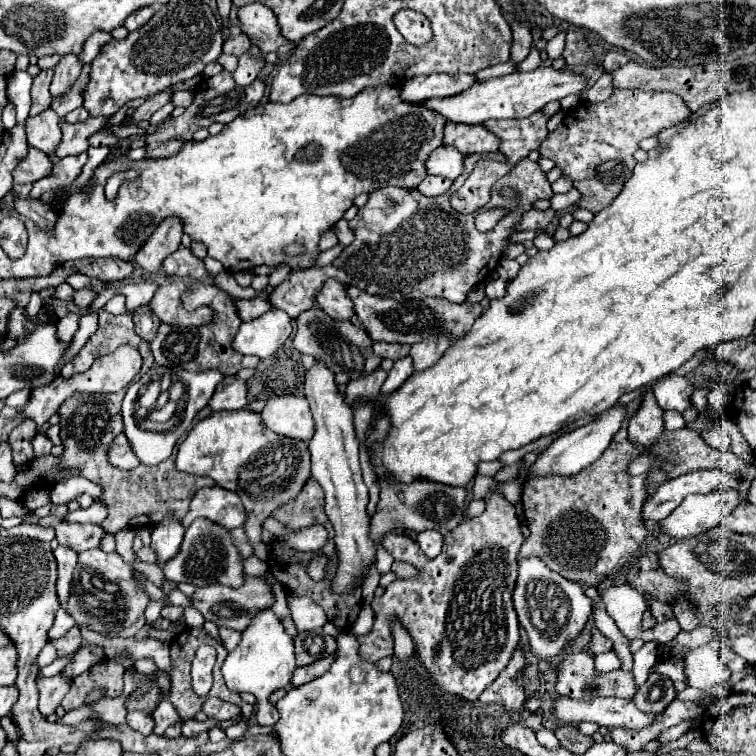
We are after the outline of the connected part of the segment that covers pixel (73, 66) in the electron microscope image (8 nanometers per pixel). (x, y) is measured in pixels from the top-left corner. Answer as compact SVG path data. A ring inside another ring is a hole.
M64 54L62 60L58 62L58 66L54 68L54 80L52 80L52 86L50 86L52 96L66 92L78 80L82 66L84 64L78 60L78 54Z

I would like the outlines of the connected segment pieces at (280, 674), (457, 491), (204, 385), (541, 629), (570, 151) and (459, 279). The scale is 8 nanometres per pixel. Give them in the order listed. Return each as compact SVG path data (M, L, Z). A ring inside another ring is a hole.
M266 608L266 610L260 610L254 614L248 628L242 632L240 644L236 646L236 650L232 650L228 654L228 658L222 666L222 674L224 674L224 680L230 690L252 692L258 698L256 720L260 726L272 726L278 722L278 718L280 718L278 710L268 702L268 696L282 686L290 686L290 678L292 678L294 670L296 670L294 640L292 640L292 636L286 634L280 618L272 612L272 608Z
M416 480L416 484L388 484L380 482L380 502L378 510L370 522L370 536L378 540L392 528L408 528L414 532L440 530L450 532L466 520L466 488L448 488L444 484L428 484Z
M154 364L140 380L132 382L126 390L126 396L124 396L124 402L122 402L122 416L124 416L124 434L128 436L136 456L140 458L142 464L148 464L148 466L154 466L154 464L160 464L164 462L176 442L188 432L194 416L210 402L216 386L222 382L222 372L220 370L206 370L206 372L188 372L188 370L170 370L170 368L164 368L164 366L158 366ZM152 380L158 380L162 382L162 390L168 390L170 392L170 398L168 398L168 404L160 410L150 410L150 408L142 408L138 404L138 398L140 398L140 390L150 384Z
M538 556L518 560L518 578L512 600L518 622L528 634L530 650L542 660L550 658L552 648L560 652L570 640L574 640L584 630L592 612L592 602L582 592L582 586L550 570Z
M614 90L614 94L598 104L582 100L576 108L568 110L562 124L548 134L538 152L544 158L556 162L566 176L574 180L574 188L582 192L578 208L586 208L592 214L610 206L620 194L624 182L632 176L636 164L634 152L638 142L656 136L664 128L678 126L690 116L690 110L680 96L672 92L636 92Z
M522 158L506 176L502 176L492 186L492 198L480 210L484 212L492 208L506 208L508 214L498 222L498 226L492 232L478 232L474 226L476 214L464 216L450 210L450 196L452 196L450 192L438 198L426 198L418 190L408 190L398 186L386 186L374 190L370 194L368 204L360 208L356 220L350 222L356 240L350 246L346 246L344 252L330 266L292 270L288 278L284 278L282 284L278 284L272 290L268 302L272 308L280 308L290 318L296 318L300 312L316 304L316 294L320 292L320 288L328 278L336 278L346 286L358 286L358 272L360 272L360 288L366 290L368 294L394 298L398 302L404 302L412 294L414 298L440 296L450 302L464 302L468 290L484 282L488 274L498 266L498 260L502 258L502 252L508 246L508 236L512 232L512 226L522 218L526 210L532 210L534 200L538 198L548 200L552 194L554 192L550 188L550 182L546 174L540 170L538 162L532 162L530 158ZM502 186L518 188L520 198L514 200L502 198L498 194ZM370 216L372 216L372 226L376 224L376 228L370 228L368 222Z

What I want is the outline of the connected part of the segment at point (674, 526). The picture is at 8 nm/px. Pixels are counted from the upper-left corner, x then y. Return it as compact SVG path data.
M720 490L708 494L690 494L682 504L664 520L660 520L662 534L674 540L686 540L698 536L718 524L718 520L730 514L742 496L738 490Z

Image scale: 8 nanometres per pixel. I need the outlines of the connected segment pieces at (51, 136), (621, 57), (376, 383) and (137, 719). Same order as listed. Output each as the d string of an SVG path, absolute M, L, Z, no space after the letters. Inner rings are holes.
M46 108L36 116L26 118L26 140L30 146L50 154L60 142L60 116Z
M614 50L614 52L608 52L608 54L606 54L606 58L604 58L602 66L604 66L604 70L606 70L606 72L612 72L612 70L616 70L616 68L624 66L626 62L628 62L628 56L626 56L626 54L622 54L622 52L618 52L618 50Z
M376 368L372 374L368 376L360 376L356 380L350 380L346 386L346 402L348 404L356 404L360 398L370 398L376 392L380 392L382 382L386 380L388 372L382 368Z
M130 712L126 722L142 734L152 734L152 730L154 730L154 720L150 716L144 716L142 712Z

